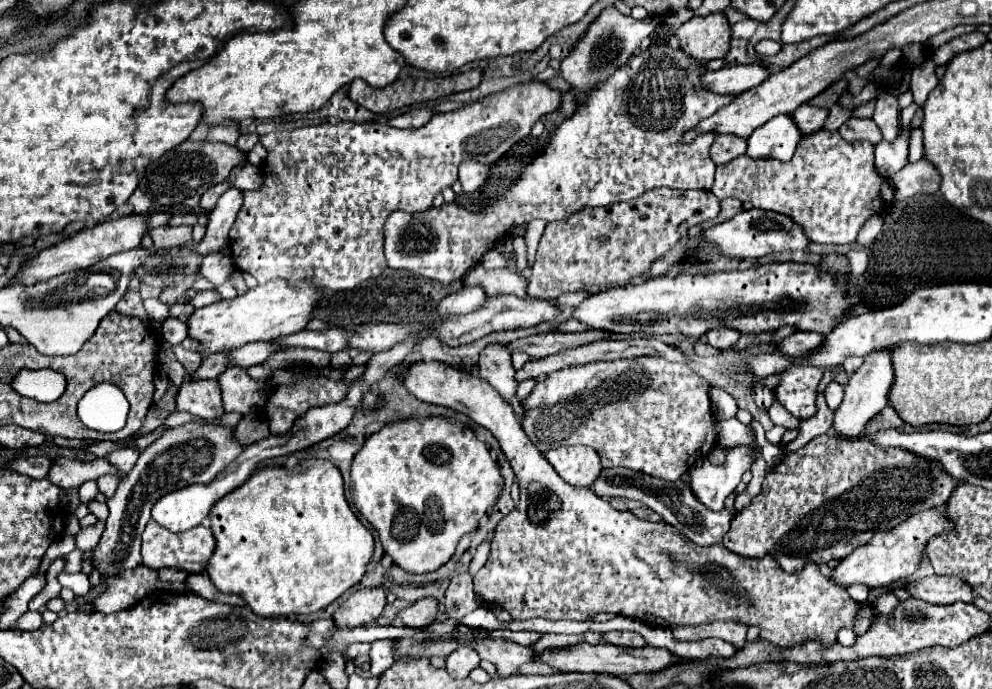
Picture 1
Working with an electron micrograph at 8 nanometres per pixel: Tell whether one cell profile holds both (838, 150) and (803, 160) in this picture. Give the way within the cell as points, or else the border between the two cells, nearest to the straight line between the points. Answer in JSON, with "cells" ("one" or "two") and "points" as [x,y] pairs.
{"cells":"one","points":[[820,163]]}

